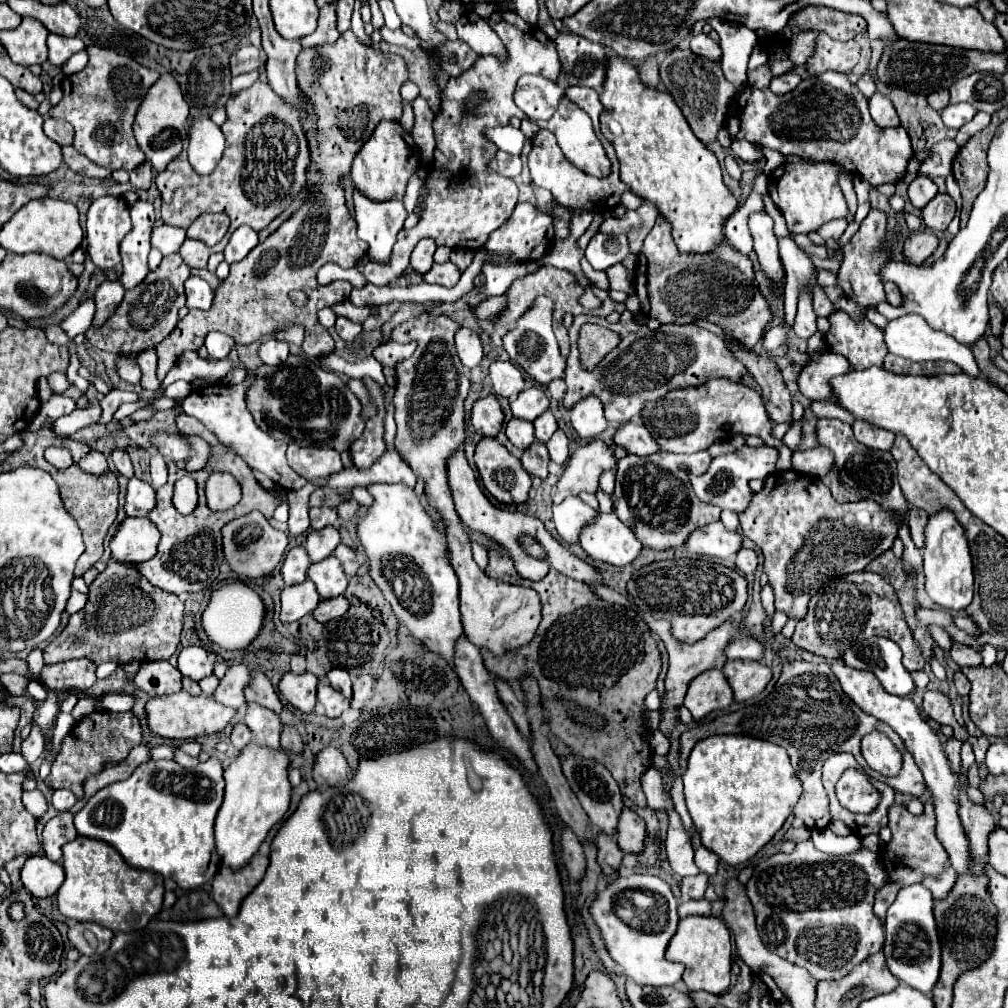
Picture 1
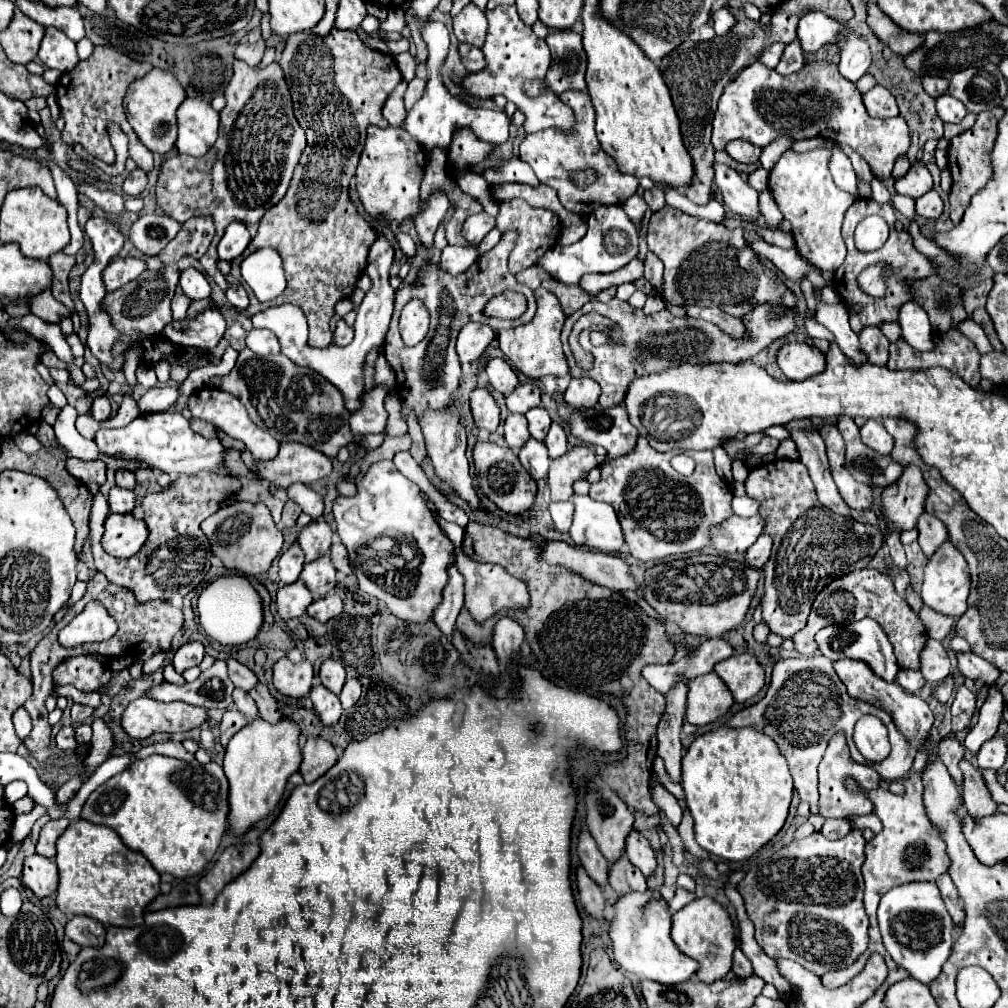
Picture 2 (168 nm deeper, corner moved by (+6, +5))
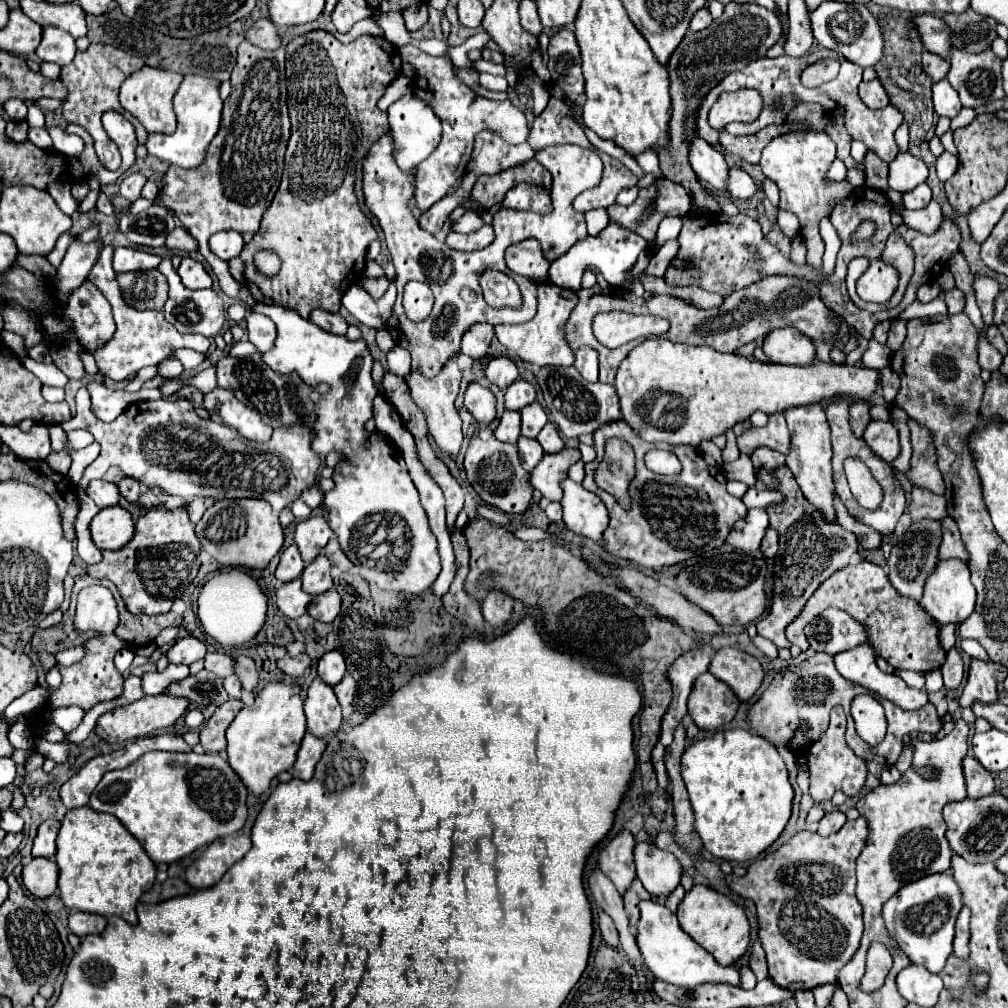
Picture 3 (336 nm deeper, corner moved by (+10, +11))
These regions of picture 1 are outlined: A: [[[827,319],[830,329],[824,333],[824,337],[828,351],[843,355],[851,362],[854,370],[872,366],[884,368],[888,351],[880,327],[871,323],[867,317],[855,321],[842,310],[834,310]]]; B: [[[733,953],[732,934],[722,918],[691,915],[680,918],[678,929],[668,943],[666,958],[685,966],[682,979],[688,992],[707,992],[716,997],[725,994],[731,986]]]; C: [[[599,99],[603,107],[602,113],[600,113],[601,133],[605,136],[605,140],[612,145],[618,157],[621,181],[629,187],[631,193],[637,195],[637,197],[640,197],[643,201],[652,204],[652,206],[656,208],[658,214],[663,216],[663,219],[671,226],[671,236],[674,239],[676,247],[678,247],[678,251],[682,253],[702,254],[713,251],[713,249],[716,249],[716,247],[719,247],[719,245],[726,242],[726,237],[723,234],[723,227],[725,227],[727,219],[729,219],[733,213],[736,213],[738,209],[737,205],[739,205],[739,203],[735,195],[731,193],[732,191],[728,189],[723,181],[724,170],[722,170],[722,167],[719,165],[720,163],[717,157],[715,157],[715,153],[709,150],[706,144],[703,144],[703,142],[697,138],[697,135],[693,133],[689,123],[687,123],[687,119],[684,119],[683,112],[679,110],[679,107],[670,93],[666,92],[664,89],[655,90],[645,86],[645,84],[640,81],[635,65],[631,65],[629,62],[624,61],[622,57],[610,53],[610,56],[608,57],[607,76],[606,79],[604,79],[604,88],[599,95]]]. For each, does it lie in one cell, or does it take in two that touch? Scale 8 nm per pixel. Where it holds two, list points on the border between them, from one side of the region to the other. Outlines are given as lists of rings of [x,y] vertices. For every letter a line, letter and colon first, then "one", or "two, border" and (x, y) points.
A: one
B: one
C: one

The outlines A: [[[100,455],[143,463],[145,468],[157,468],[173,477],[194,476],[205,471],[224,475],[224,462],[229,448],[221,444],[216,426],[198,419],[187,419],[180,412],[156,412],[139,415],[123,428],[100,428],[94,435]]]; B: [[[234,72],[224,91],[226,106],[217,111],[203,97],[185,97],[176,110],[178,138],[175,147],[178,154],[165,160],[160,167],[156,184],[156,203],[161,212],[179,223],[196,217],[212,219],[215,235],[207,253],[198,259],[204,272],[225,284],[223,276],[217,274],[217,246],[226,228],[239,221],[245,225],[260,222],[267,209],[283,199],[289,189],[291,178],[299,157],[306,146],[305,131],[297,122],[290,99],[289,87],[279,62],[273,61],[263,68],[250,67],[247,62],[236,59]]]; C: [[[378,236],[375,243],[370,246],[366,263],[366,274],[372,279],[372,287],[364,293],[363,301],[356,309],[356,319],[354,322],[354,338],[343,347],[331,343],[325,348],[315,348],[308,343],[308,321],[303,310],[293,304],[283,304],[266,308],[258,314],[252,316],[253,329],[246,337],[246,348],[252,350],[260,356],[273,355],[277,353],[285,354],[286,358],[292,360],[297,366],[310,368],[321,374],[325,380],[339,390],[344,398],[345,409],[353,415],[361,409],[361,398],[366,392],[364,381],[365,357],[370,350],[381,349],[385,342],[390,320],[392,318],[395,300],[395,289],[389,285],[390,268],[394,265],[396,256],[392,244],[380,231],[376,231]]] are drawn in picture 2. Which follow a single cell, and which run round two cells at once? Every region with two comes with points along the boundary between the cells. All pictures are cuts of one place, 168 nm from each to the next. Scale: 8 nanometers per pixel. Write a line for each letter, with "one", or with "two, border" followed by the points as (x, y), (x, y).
A: two, border (190, 420), (190, 427), (194, 431), (207, 437), (217, 436)
B: two, border (220, 111), (217, 137), (208, 150), (200, 156), (178, 154)
C: two, border (253, 327), (269, 329), (277, 339), (280, 352)

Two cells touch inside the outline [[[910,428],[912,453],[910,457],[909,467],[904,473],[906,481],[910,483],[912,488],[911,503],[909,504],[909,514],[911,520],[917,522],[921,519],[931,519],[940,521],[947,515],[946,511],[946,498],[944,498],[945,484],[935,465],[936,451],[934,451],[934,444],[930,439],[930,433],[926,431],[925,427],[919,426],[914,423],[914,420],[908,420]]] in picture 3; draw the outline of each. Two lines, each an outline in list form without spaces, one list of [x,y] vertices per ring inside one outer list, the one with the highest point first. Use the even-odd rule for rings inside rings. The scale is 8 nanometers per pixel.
[[[911,419],[908,420],[908,426],[911,431],[912,453],[909,467],[904,473],[906,481],[910,483],[911,488],[922,488],[932,494],[944,495],[946,487],[941,472],[935,465],[936,451],[930,439],[930,433]]]
[[[914,487],[908,509],[913,523],[921,519],[940,521],[947,515],[946,498],[944,495],[932,494],[925,489]]]

